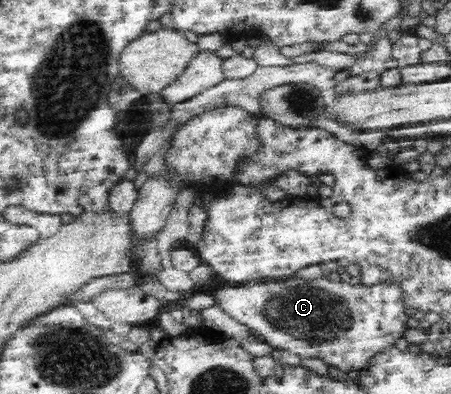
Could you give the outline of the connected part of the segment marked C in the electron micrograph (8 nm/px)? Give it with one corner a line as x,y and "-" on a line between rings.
325,276
311,280
293,277
255,286
225,283
211,295
215,297
215,306
247,326
250,334
259,341
271,345
273,349
294,352
301,360
319,358
329,367
334,366
346,373
352,369
361,371
371,356
375,356
383,348
395,345
398,339
404,337
408,328
402,289
399,284
392,282
365,287
351,286
341,281
331,282

